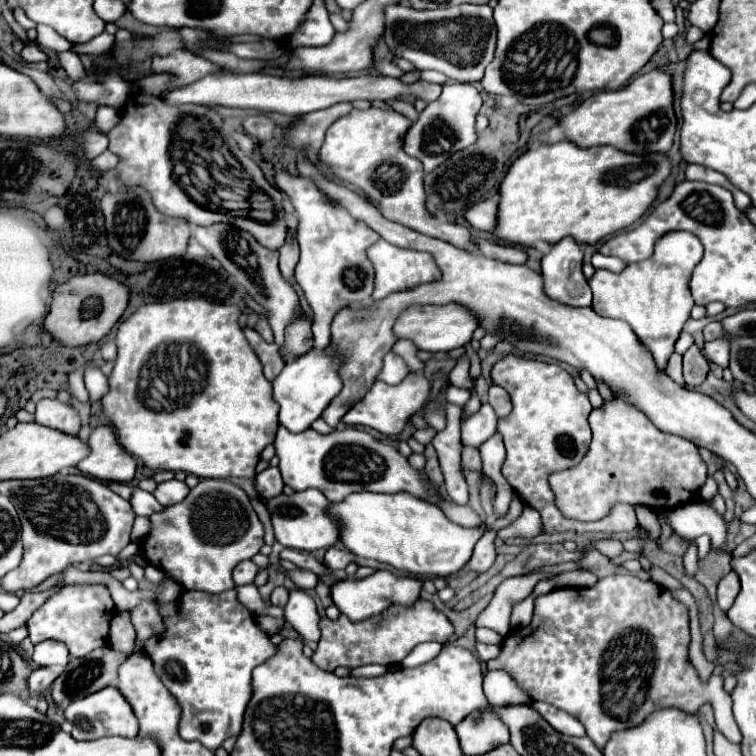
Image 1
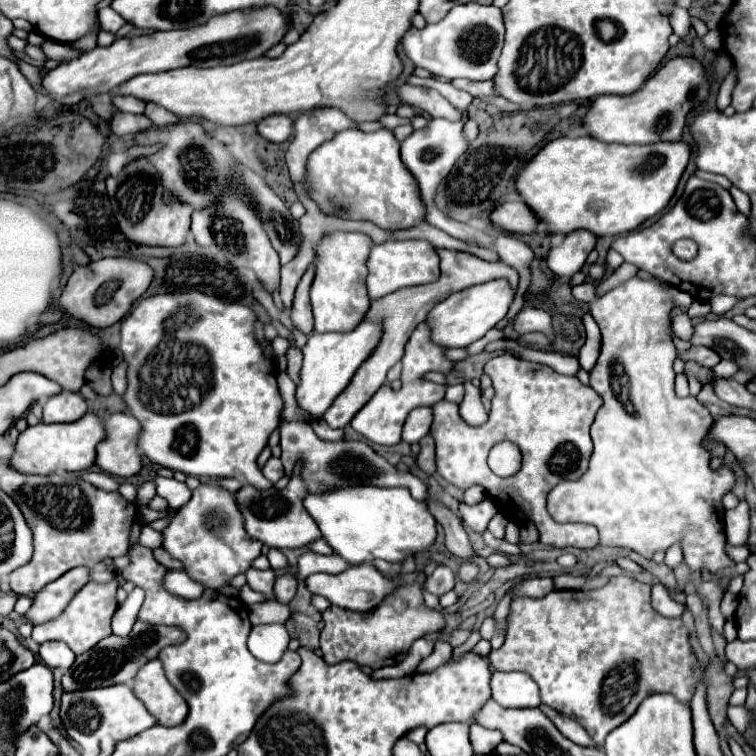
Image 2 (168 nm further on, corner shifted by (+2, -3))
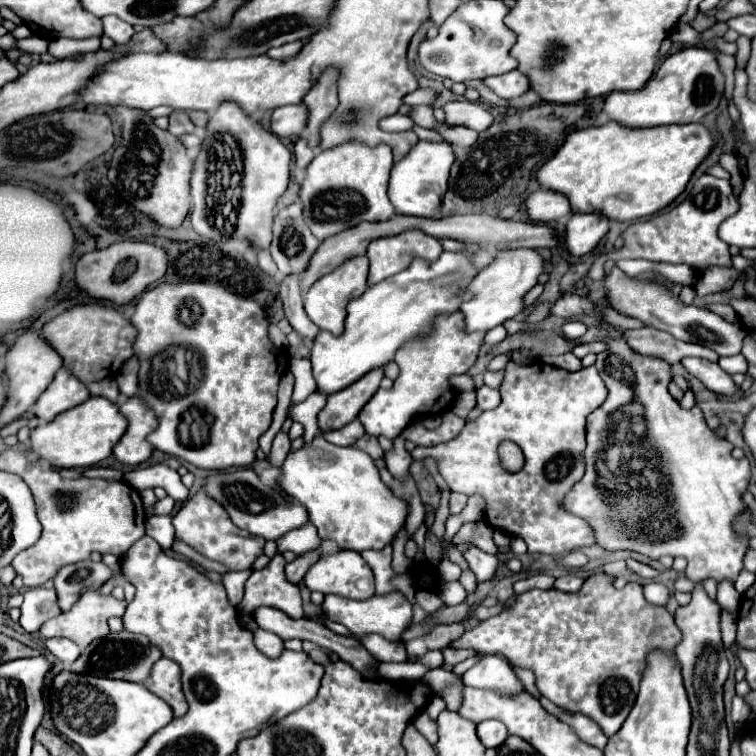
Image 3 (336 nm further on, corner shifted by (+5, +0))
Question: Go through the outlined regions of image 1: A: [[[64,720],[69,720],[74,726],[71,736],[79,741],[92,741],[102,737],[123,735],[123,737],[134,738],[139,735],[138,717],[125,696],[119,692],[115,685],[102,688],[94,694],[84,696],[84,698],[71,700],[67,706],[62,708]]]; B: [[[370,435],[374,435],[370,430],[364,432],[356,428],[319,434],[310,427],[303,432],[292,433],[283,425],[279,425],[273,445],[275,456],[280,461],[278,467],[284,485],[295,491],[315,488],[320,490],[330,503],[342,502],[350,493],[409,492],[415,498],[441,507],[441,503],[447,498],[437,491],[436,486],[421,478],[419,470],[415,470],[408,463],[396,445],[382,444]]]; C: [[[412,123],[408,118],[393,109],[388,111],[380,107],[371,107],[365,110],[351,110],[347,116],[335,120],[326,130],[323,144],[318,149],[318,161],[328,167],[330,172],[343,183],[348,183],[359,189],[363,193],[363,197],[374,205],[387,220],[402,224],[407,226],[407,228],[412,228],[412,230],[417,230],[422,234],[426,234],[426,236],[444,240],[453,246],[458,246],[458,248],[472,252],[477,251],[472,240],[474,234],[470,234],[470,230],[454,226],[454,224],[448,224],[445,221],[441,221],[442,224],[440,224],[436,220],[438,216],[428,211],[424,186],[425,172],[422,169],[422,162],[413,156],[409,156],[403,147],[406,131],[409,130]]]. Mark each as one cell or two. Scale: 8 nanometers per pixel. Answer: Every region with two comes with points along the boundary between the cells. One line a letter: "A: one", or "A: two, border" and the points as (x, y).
A: one
B: one
C: one

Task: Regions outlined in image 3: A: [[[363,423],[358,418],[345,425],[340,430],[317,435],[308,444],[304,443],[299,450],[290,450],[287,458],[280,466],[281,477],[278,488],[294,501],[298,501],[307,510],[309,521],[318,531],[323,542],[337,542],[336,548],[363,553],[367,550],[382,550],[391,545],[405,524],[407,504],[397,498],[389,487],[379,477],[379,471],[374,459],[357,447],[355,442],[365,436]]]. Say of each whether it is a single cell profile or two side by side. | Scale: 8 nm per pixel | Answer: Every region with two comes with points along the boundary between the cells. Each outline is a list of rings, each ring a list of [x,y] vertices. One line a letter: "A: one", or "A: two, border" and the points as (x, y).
A: two, border (323, 434), (332, 443), (353, 447)

